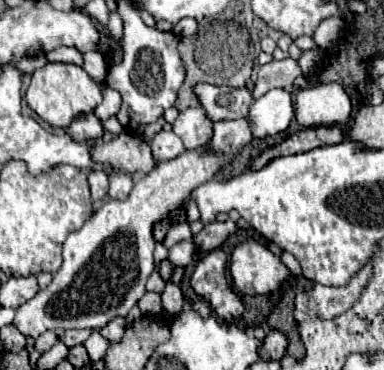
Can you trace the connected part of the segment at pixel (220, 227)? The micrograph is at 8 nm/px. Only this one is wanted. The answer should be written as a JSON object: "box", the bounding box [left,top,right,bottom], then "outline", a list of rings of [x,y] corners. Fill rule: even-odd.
{"box":[192,220,236,252],"outline":[[[232,220],[212,222],[212,224],[204,226],[202,232],[194,234],[192,242],[200,252],[210,252],[210,250],[218,248],[228,238],[228,234],[232,234],[232,232],[236,232],[236,222],[232,222]]]}

